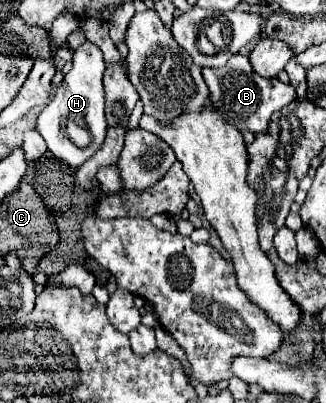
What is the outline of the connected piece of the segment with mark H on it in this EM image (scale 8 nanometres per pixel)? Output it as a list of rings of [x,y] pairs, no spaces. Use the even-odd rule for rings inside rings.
[[[82,43],[74,51],[74,65],[66,73],[64,81],[58,85],[54,99],[42,109],[42,113],[36,119],[36,129],[42,135],[42,139],[48,145],[48,151],[64,161],[68,167],[80,167],[84,161],[88,161],[104,143],[106,137],[106,119],[104,119],[104,85],[102,77],[106,71],[106,63],[102,59],[102,51],[94,43]],[[70,125],[80,127],[88,133],[88,145],[80,147],[70,137]]]

